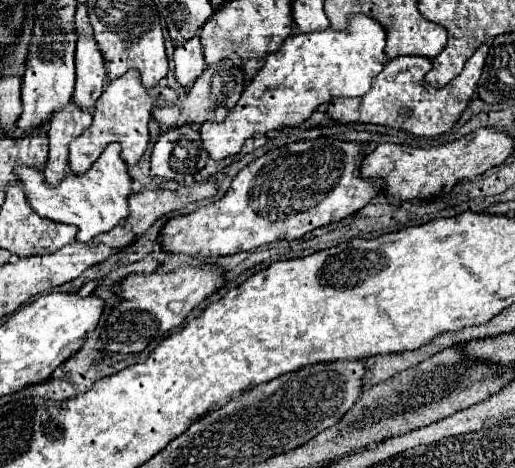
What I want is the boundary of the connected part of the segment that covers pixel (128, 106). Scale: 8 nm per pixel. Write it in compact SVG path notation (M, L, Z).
M129 70L121 78L109 82L107 88L103 90L101 98L97 100L93 124L79 138L75 138L69 144L69 170L75 176L89 170L93 166L93 162L101 156L101 152L107 148L107 144L111 144L111 142L119 142L123 146L123 160L127 166L137 164L149 144L151 110L169 106L175 102L177 102L175 90L171 90L169 86L163 86L163 84L147 90L147 88L143 88L139 72L135 72L135 70Z

